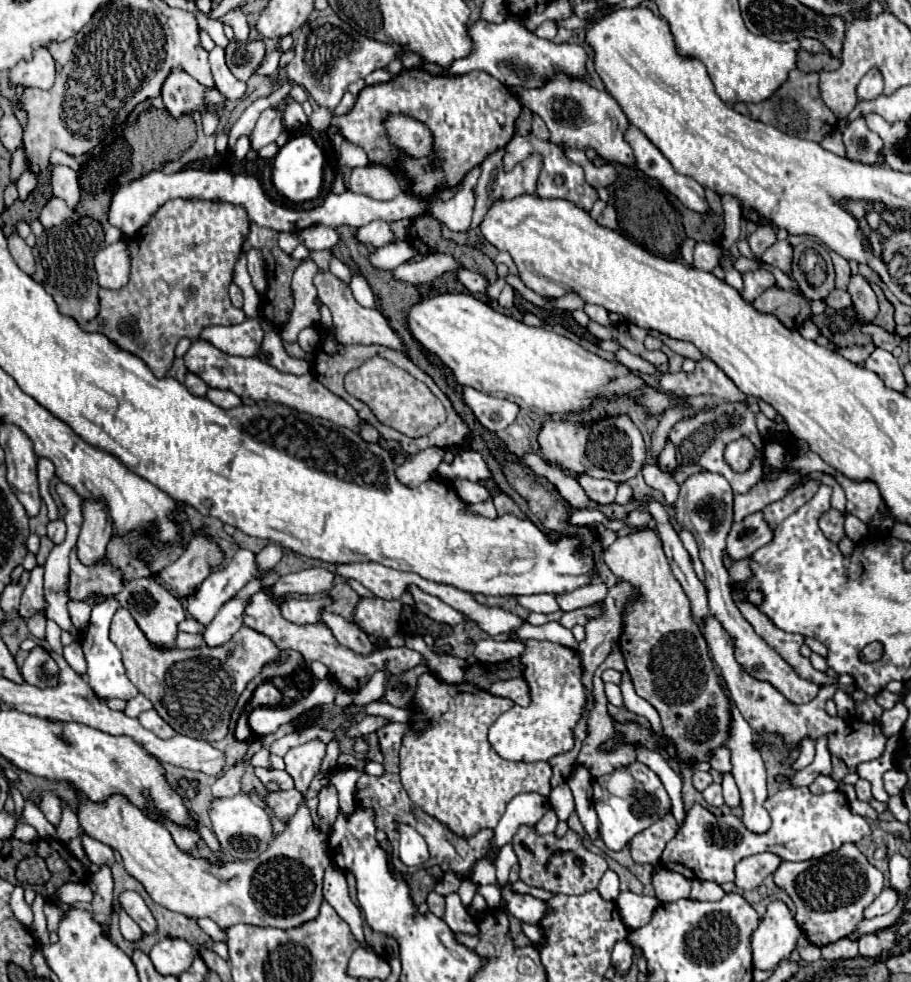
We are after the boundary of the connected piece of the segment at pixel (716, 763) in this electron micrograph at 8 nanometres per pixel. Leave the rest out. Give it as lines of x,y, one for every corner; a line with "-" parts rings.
727,747
717,749
711,757
711,767
719,773
731,773
731,751
727,751

